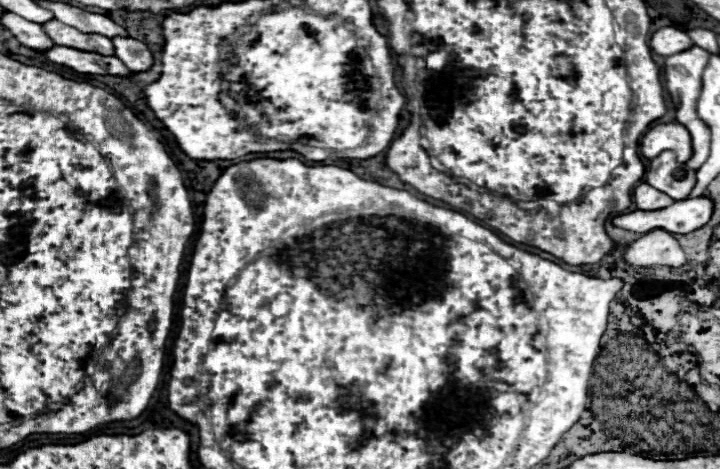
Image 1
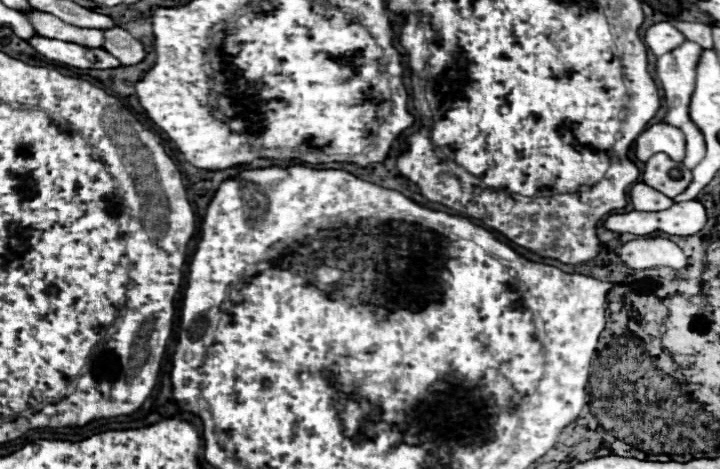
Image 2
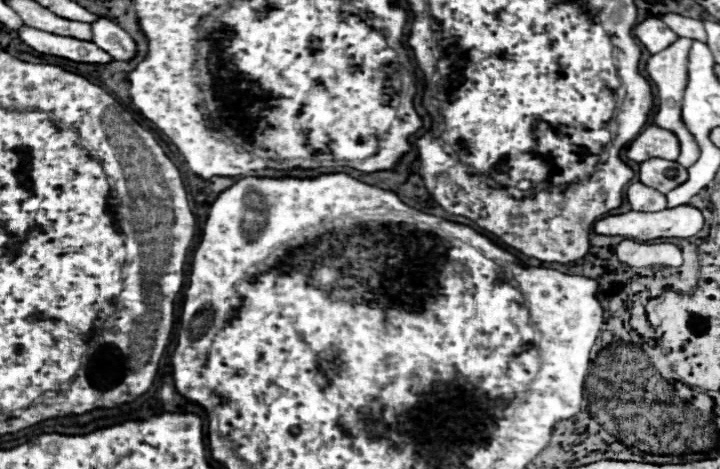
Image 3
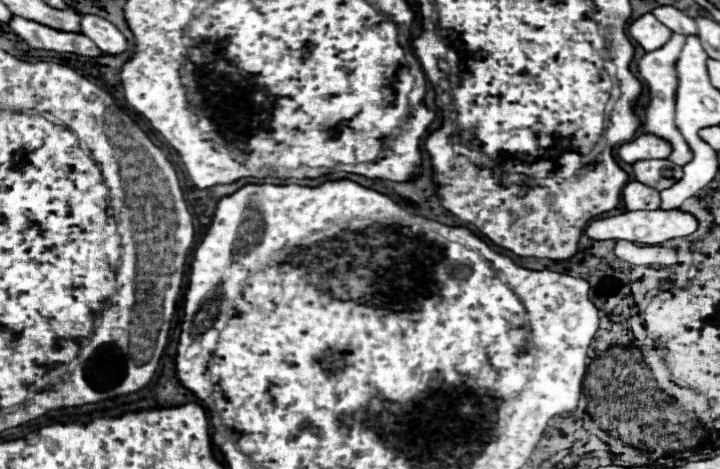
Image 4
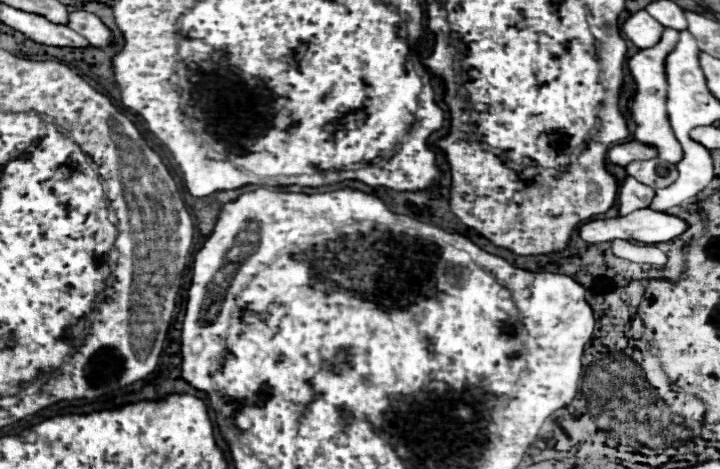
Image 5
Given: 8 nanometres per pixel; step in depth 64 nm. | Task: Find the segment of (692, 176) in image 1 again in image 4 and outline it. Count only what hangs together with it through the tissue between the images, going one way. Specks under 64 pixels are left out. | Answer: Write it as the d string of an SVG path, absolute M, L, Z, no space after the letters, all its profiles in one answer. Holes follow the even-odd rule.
M640 160L640 164L634 164L634 178L656 190L670 188L682 176L682 168L670 160Z

